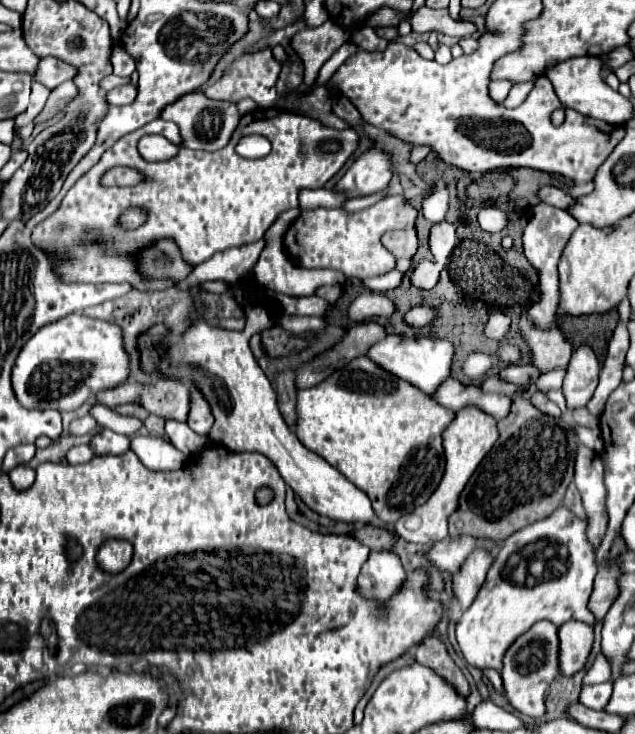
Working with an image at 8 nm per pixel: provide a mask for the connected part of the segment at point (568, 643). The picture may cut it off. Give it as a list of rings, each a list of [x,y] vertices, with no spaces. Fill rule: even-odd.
[[[565,622],[559,626],[559,672],[561,676],[577,674],[591,652],[593,628],[583,622]]]

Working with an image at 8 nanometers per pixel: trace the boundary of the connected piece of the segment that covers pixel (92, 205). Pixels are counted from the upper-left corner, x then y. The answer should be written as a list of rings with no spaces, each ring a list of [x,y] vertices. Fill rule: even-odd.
[[[267,108],[267,110],[255,110],[249,112],[241,118],[239,128],[235,130],[231,142],[213,154],[201,152],[201,150],[187,150],[187,148],[179,148],[177,156],[173,156],[167,162],[145,162],[141,158],[141,154],[137,152],[137,142],[141,136],[145,134],[161,134],[165,136],[169,142],[181,144],[181,136],[179,136],[179,128],[173,122],[165,122],[165,120],[155,120],[145,124],[143,128],[123,136],[121,140],[117,140],[103,156],[101,160],[67,192],[67,196],[61,202],[61,208],[47,220],[43,220],[35,230],[33,230],[33,242],[45,250],[57,250],[57,254],[67,252],[71,256],[71,260],[57,264],[57,272],[65,278],[65,280],[73,280],[73,282],[95,282],[95,284],[105,284],[105,282],[131,282],[133,288],[137,290],[163,290],[169,288],[171,284],[163,282],[163,280],[141,280],[137,274],[137,266],[133,260],[133,254],[143,248],[149,246],[151,242],[159,240],[159,238],[175,238],[175,242],[179,244],[183,258],[197,266],[205,260],[209,260],[213,254],[223,252],[231,246],[243,246],[249,242],[255,242],[259,238],[265,236],[265,232],[271,228],[271,224],[279,218],[279,214],[291,210],[291,208],[299,208],[299,188],[323,188],[323,184],[327,180],[331,180],[339,168],[345,164],[345,160],[353,154],[358,147],[359,136],[351,129],[336,130],[335,128],[327,128],[323,122],[319,122],[317,118],[311,116],[303,116],[303,114],[295,114],[295,112],[285,112],[279,108]],[[243,134],[261,134],[271,142],[271,152],[265,158],[259,160],[245,160],[235,152],[237,142],[243,138]],[[335,138],[343,144],[343,148],[335,154],[325,154],[319,152],[319,144],[323,140]],[[115,166],[127,166],[127,168],[135,168],[145,180],[141,180],[135,186],[103,186],[101,178],[105,176],[105,172],[109,168]],[[127,208],[143,208],[147,212],[147,224],[141,224],[139,228],[123,228],[119,224],[119,216],[127,210]],[[85,228],[97,228],[103,232],[103,248],[97,246],[85,246],[81,244],[81,232]]]

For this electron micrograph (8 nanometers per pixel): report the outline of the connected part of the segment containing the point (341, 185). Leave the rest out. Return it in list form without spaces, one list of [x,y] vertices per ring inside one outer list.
[[[379,148],[363,154],[353,166],[345,172],[345,176],[335,184],[337,194],[345,194],[347,198],[361,198],[369,194],[377,194],[387,188],[391,178],[391,160]]]

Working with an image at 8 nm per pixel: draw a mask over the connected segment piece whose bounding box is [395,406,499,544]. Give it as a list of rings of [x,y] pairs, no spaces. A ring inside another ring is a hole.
[[[467,406],[461,408],[455,416],[455,420],[443,430],[443,450],[445,450],[445,472],[437,486],[437,490],[431,494],[431,498],[415,508],[415,512],[403,516],[397,520],[395,530],[397,534],[415,544],[435,544],[449,536],[449,516],[459,510],[459,496],[463,488],[467,486],[469,478],[473,476],[475,468],[481,464],[485,454],[493,448],[497,440],[497,420],[493,416],[487,416],[481,408]]]

